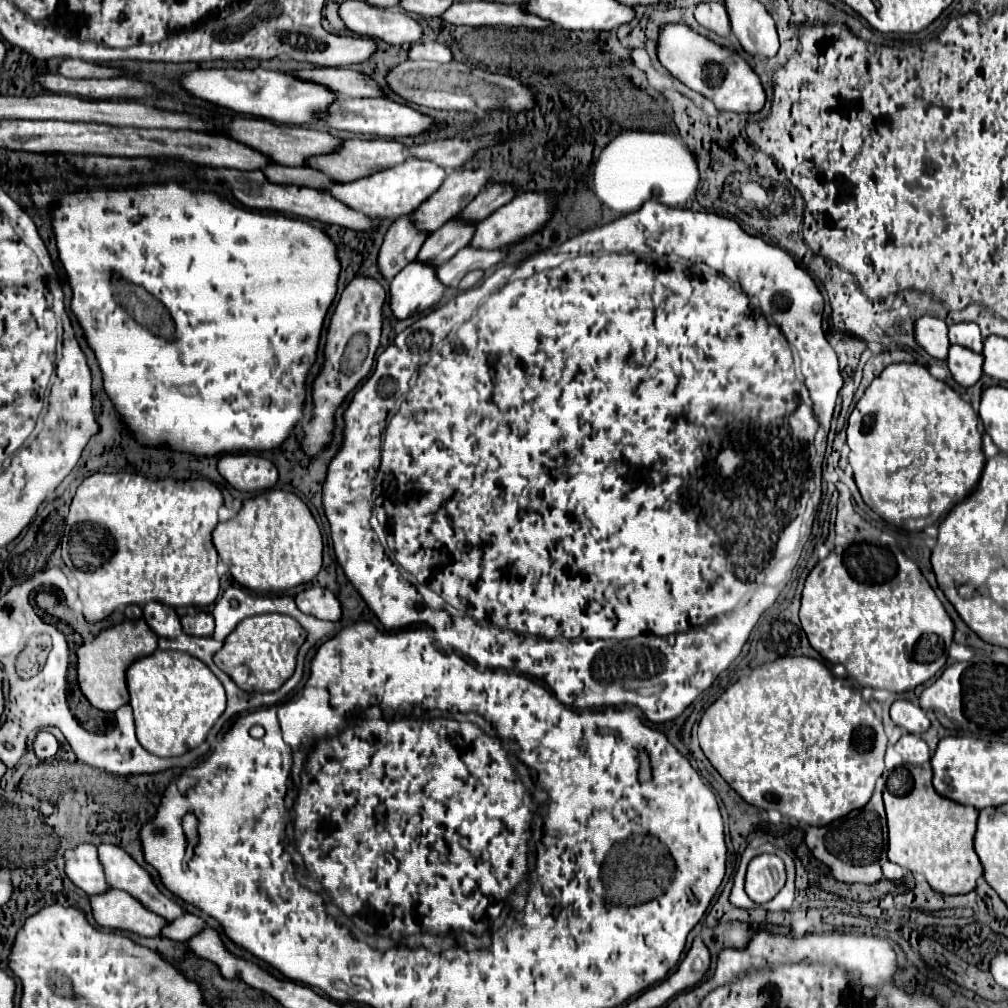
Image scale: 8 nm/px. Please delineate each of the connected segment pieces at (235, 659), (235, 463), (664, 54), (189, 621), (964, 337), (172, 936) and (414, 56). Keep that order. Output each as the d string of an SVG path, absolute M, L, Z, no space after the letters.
M261 614L245 618L225 638L221 650L215 652L213 662L231 676L241 690L273 692L287 682L295 670L295 658L299 646L305 642L305 630L291 616Z
M251 452L219 456L217 470L239 492L269 490L277 482L275 464Z
M667 22L657 38L659 62L687 88L713 100L717 110L725 112L759 112L765 106L765 90L753 68L733 50L715 44L695 32L685 22Z
M199 612L195 616L183 616L181 618L183 630L191 636L213 636L213 616L209 612Z
M961 322L961 324L949 326L949 340L951 340L951 344L965 346L973 352L979 352L979 354L983 352L983 336L981 336L977 324Z
M183 914L183 918L175 918L173 922L169 922L163 930L161 936L169 938L169 940L177 940L177 942L185 942L191 936L195 936L201 928L205 928L205 922L193 914Z
M417 42L409 48L411 60L435 60L435 62L451 62L451 50L439 42Z

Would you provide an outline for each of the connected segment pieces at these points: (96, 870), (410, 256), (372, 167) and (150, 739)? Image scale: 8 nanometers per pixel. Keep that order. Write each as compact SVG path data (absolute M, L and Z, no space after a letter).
M79 844L65 858L67 878L85 894L103 894L109 886L105 882L103 868L99 866L97 848L93 844Z
M399 218L385 234L385 242L379 250L377 266L385 280L393 280L409 262L415 260L421 244L425 242L425 234L411 224L411 218Z
M347 138L343 142L343 146L331 154L319 154L315 158L307 158L305 166L313 168L313 170L325 170L325 174L331 174L331 178L335 178L337 182L353 182L359 180L363 176L375 174L379 170L397 166L401 162L405 162L405 146L399 142L389 142L389 140L359 140L355 138Z
M155 650L149 656L139 658L133 666L127 668L127 688L131 696L131 708L135 716L137 740L145 750L157 756L181 756L199 744L205 742L209 730L225 710L225 690L219 678L195 656L183 654L177 650Z

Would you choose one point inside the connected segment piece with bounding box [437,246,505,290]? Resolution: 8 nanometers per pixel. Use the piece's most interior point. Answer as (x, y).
(468, 259)

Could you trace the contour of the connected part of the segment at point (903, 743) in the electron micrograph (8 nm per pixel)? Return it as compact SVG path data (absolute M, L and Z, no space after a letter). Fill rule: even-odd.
M903 734L899 738L899 742L895 744L895 750L901 754L901 758L905 762L915 764L915 766L923 766L931 758L931 752L929 752L929 746L925 744L925 740L915 734Z

